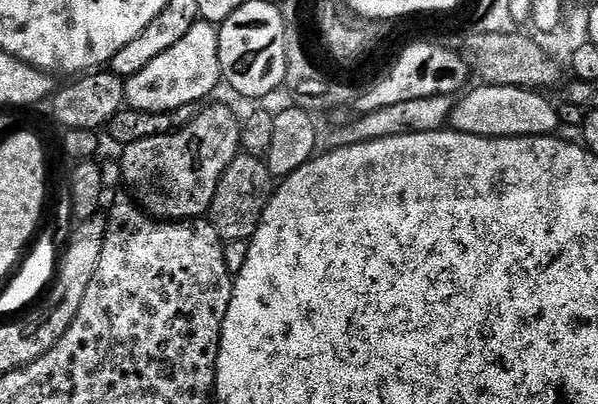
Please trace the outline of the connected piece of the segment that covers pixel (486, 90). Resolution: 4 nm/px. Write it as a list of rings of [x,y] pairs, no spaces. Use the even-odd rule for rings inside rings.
[[[478,84],[478,89],[470,88],[460,98],[461,102],[454,104],[451,109],[451,125],[458,133],[479,135],[480,137],[547,137],[558,132],[557,113],[547,98],[541,97],[540,92],[524,89],[519,86],[501,86]]]

